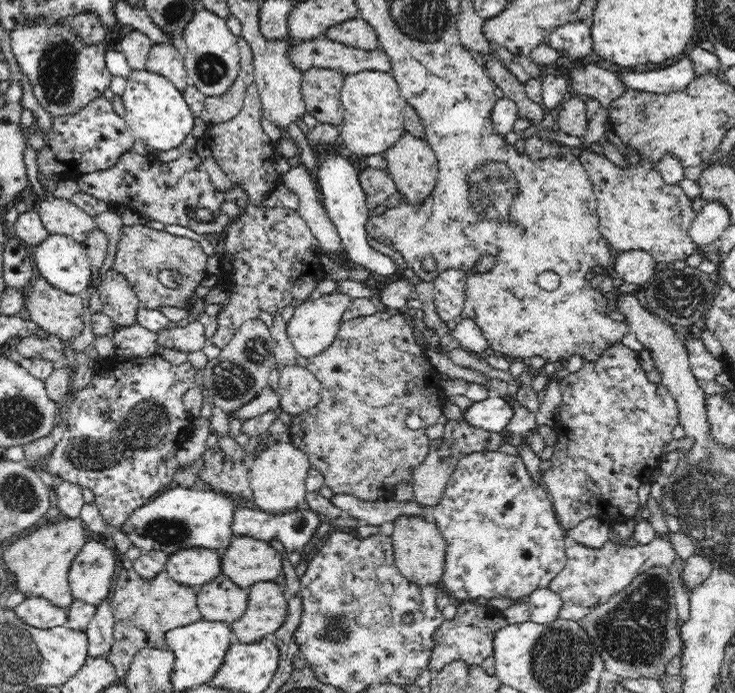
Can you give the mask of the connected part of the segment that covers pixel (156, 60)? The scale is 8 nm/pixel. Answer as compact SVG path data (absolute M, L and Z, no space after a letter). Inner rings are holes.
M170 43L154 44L145 62L145 70L170 80L177 90L184 93L189 75L182 54Z

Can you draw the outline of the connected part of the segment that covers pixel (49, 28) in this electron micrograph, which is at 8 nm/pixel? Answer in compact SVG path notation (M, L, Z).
M46 17L18 21L9 32L14 60L26 76L38 104L52 117L76 117L91 103L104 98L113 73L106 66L106 54L112 50L107 41L86 43L73 28L70 18L50 23Z

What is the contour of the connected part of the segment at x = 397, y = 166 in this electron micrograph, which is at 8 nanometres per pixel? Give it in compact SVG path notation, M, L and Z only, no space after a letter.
M408 132L384 152L386 170L395 182L395 187L401 193L403 202L416 206L424 204L426 198L432 194L438 180L437 157L426 140L422 141Z

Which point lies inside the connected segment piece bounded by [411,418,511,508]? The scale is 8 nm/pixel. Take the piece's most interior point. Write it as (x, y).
(430, 478)

